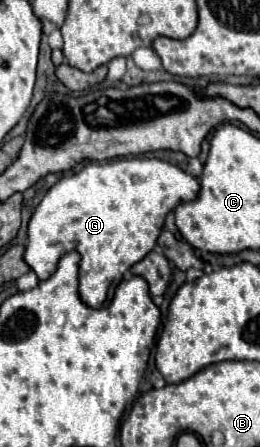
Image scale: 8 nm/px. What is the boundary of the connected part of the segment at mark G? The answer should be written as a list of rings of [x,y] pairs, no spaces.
[[[119,158],[109,162],[91,162],[79,172],[59,178],[43,196],[27,224],[27,246],[25,262],[37,274],[39,280],[47,280],[63,254],[69,250],[79,252],[81,270],[79,270],[79,296],[91,308],[103,308],[111,302],[117,284],[123,280],[123,274],[139,260],[143,260],[161,234],[165,216],[181,202],[197,198],[199,182],[185,174],[181,168],[163,162],[159,158]]]

